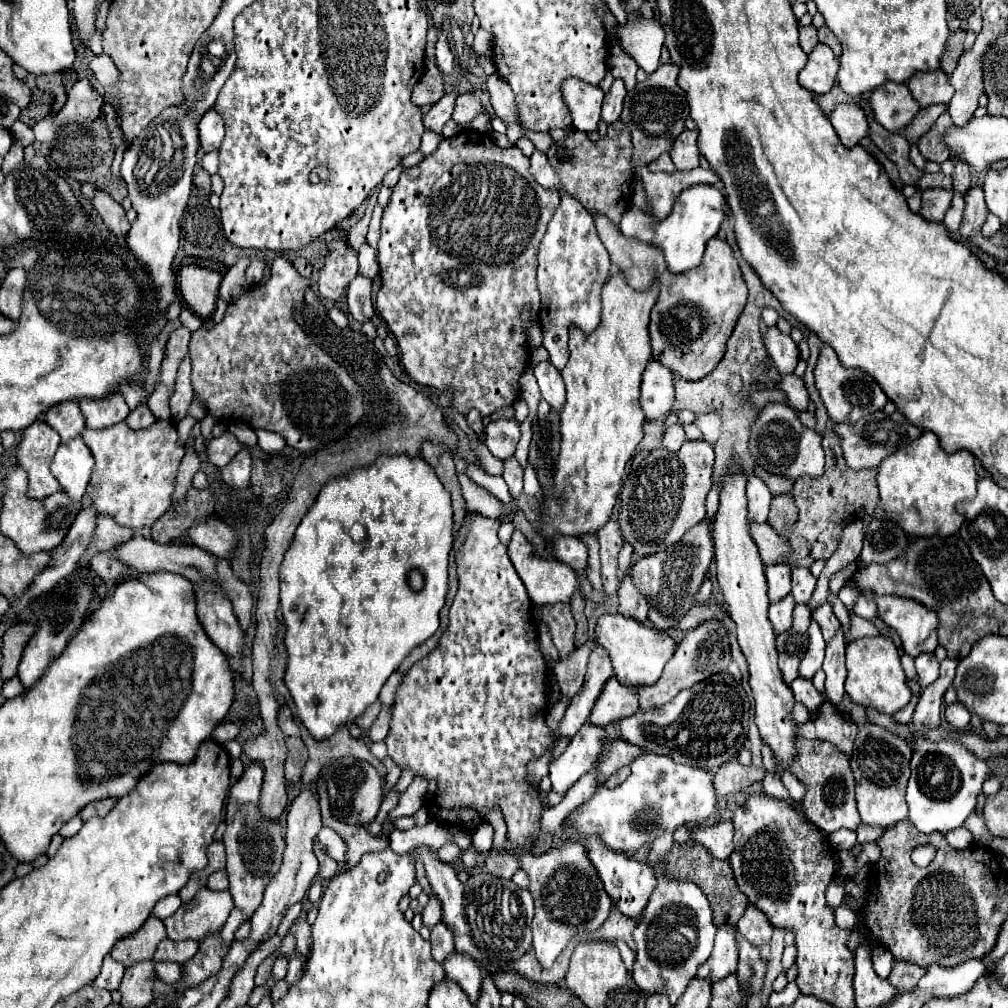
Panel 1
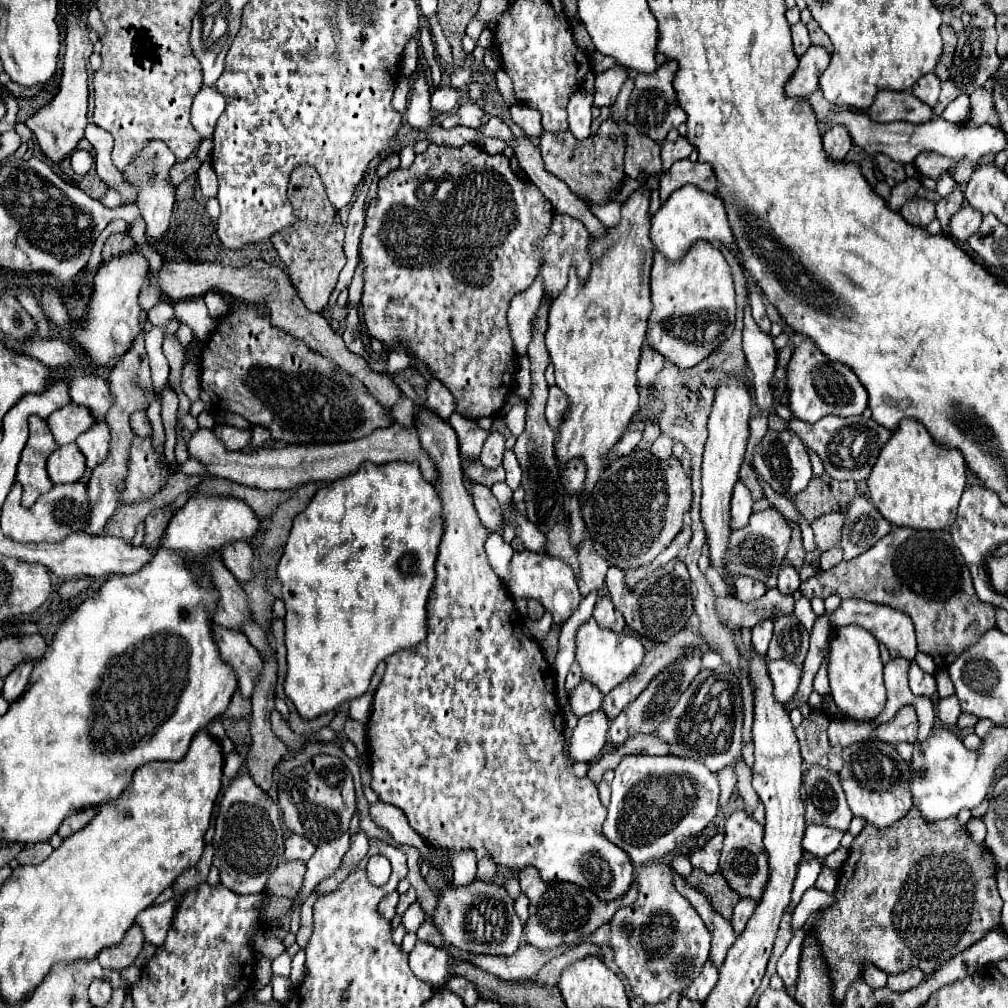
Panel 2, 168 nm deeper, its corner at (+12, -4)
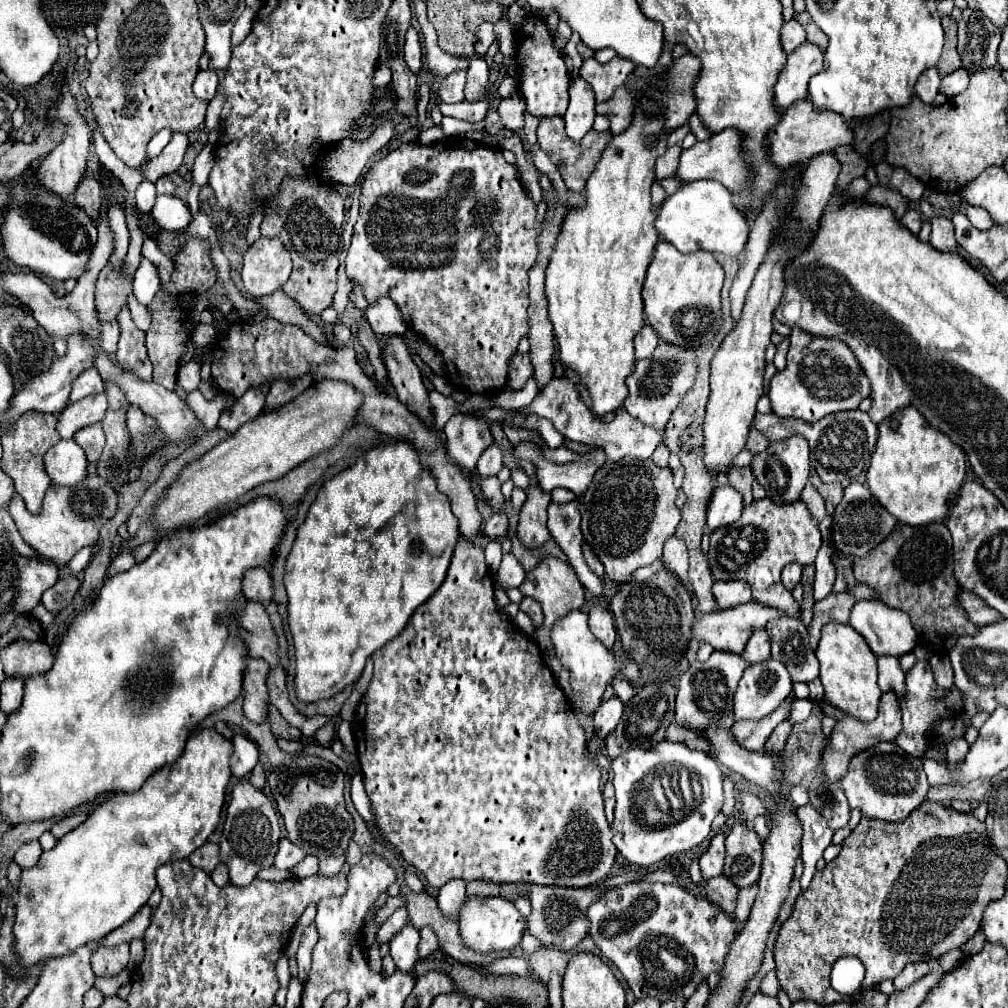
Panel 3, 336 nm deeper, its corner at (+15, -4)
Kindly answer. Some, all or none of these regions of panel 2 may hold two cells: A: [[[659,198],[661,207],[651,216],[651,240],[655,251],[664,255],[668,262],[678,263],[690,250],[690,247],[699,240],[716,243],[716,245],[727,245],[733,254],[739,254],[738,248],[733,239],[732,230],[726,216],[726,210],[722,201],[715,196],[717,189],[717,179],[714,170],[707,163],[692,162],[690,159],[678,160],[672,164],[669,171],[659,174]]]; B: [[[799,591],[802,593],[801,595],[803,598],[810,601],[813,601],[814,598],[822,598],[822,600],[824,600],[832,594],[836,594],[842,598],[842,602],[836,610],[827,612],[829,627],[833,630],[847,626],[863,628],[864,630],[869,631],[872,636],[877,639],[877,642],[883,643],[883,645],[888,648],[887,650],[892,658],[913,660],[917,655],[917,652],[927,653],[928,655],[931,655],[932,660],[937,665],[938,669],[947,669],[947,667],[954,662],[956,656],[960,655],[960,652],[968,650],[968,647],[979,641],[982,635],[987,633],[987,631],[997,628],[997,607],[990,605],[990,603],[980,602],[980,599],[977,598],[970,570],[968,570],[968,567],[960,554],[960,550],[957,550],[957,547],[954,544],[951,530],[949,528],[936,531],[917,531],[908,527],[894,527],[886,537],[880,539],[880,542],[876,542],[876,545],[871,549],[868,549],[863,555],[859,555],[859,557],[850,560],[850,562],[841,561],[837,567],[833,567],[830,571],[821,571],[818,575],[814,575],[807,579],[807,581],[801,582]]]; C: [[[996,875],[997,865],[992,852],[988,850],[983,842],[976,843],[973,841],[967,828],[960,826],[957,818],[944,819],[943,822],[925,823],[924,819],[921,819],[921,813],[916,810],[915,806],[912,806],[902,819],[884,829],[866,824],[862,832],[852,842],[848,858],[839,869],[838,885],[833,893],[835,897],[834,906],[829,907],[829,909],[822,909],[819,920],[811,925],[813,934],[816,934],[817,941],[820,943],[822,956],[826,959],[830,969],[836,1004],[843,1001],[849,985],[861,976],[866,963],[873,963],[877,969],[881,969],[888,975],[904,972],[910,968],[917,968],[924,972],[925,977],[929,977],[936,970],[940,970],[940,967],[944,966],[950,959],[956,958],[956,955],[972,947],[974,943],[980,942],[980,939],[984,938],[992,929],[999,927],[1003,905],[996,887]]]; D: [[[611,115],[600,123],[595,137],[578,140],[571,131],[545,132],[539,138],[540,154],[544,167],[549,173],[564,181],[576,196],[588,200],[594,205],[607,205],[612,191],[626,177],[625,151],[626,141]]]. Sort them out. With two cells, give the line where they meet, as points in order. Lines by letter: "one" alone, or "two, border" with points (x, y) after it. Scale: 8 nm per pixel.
A: two, border (714, 194), (689, 184), (674, 190), (663, 204)
B: two, border (842, 600), (857, 596), (905, 612), (913, 623), (917, 651)
C: one
D: one

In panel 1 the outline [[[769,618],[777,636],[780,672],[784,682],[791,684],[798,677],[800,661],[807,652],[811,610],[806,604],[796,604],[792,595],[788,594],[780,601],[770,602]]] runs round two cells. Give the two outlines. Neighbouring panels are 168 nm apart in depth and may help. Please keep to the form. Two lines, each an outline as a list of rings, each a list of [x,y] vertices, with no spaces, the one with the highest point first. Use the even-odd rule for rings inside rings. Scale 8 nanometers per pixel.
[[[788,594],[784,599],[780,599],[780,601],[770,602],[769,618],[776,636],[790,629],[795,605],[797,604],[791,594]]]
[[[797,604],[793,610],[792,625],[776,637],[779,668],[784,682],[791,684],[798,677],[800,661],[809,644],[808,628],[812,623],[811,610],[806,604]]]

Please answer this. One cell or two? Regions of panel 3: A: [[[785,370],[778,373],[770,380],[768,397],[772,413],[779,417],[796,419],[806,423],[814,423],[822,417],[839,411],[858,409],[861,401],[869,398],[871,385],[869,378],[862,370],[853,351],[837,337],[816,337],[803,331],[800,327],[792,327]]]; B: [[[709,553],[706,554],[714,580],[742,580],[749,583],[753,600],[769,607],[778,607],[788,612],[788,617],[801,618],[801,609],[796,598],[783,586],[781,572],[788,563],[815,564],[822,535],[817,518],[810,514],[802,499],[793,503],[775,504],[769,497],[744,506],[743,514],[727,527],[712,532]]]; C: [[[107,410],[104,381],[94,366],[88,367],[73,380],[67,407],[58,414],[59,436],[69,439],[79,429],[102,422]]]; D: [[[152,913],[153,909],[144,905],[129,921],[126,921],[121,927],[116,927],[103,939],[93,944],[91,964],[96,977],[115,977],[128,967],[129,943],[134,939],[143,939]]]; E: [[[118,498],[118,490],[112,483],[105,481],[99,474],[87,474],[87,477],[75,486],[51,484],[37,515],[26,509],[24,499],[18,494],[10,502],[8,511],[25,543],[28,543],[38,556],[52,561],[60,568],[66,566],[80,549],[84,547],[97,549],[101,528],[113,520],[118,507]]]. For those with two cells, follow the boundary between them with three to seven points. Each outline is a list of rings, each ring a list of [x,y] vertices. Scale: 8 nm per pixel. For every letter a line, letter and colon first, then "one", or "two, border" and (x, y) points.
A: one
B: one
C: two, border (104, 392), (89, 394), (69, 402)
D: two, border (128, 943), (123, 942), (110, 946), (96, 945), (94, 947)
E: one

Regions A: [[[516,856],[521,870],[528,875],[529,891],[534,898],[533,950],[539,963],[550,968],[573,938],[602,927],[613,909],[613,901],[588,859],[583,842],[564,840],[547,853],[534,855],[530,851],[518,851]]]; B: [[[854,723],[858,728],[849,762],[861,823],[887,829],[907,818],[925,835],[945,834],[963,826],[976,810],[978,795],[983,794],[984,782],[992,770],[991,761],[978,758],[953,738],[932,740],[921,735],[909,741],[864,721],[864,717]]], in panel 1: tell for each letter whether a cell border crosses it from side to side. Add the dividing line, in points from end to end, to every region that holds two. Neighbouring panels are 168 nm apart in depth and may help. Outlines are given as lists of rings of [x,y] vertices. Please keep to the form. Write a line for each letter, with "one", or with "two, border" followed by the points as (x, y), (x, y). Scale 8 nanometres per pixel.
A: one
B: two, border (911, 741), (910, 775), (905, 792), (905, 801), (908, 807), (907, 818)

